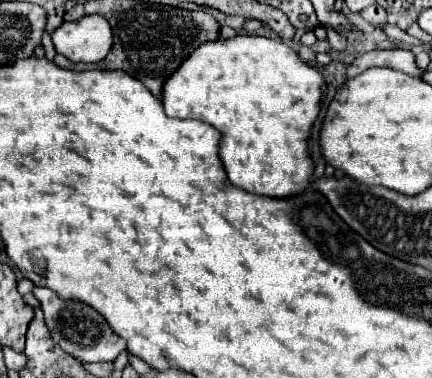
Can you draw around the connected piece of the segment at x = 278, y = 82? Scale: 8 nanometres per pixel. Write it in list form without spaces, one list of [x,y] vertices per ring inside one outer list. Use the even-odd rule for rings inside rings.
[[[233,36],[215,42],[203,42],[163,84],[163,108],[171,118],[197,118],[221,132],[219,154],[227,178],[233,186],[259,196],[289,196],[307,188],[313,162],[307,156],[307,136],[319,114],[325,82],[321,72],[303,62],[285,42],[265,36]]]

